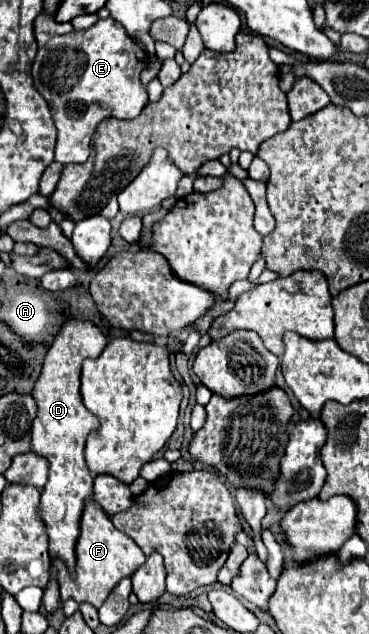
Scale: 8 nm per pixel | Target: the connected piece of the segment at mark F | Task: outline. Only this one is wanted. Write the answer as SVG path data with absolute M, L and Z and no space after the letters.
M92 497L86 499L86 507L84 507L84 513L80 519L80 537L76 541L74 551L76 551L74 571L70 571L62 559L58 559L58 557L52 559L54 567L58 571L60 595L64 601L68 597L72 597L78 603L88 601L94 607L100 607L104 603L104 599L108 597L108 593L114 589L114 585L122 577L132 575L134 569L146 561L146 555L142 553L142 549L138 549L138 545L134 541L130 541L130 537L126 537L122 531L114 529L110 515L106 515Z

